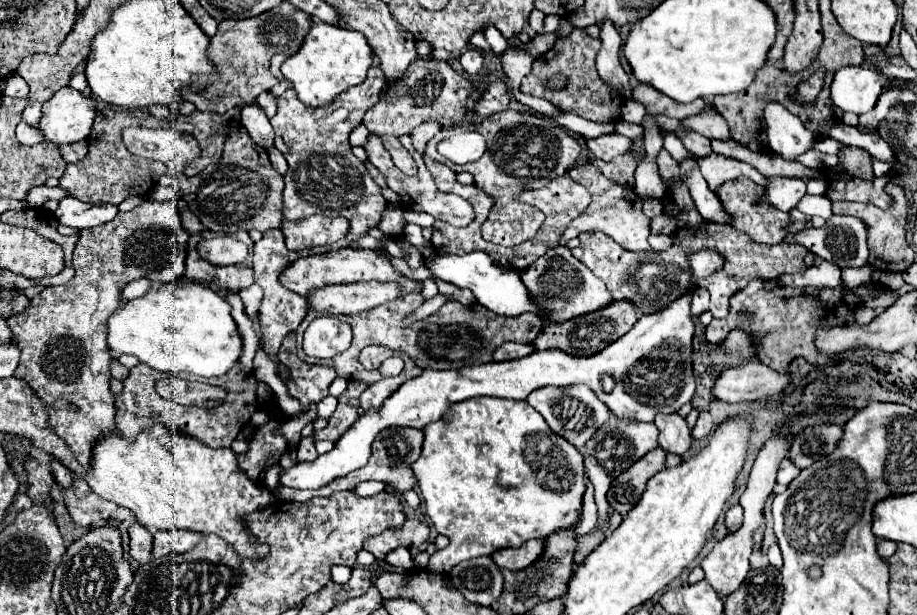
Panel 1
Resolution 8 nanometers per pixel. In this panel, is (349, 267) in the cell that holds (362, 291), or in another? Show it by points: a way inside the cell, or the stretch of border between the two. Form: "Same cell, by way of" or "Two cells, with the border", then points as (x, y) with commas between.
Two cells, with the border (306, 297), (309, 297), (316, 290), (326, 288), (326, 286), (351, 284), (361, 281), (394, 281), (401, 286), (403, 293)

